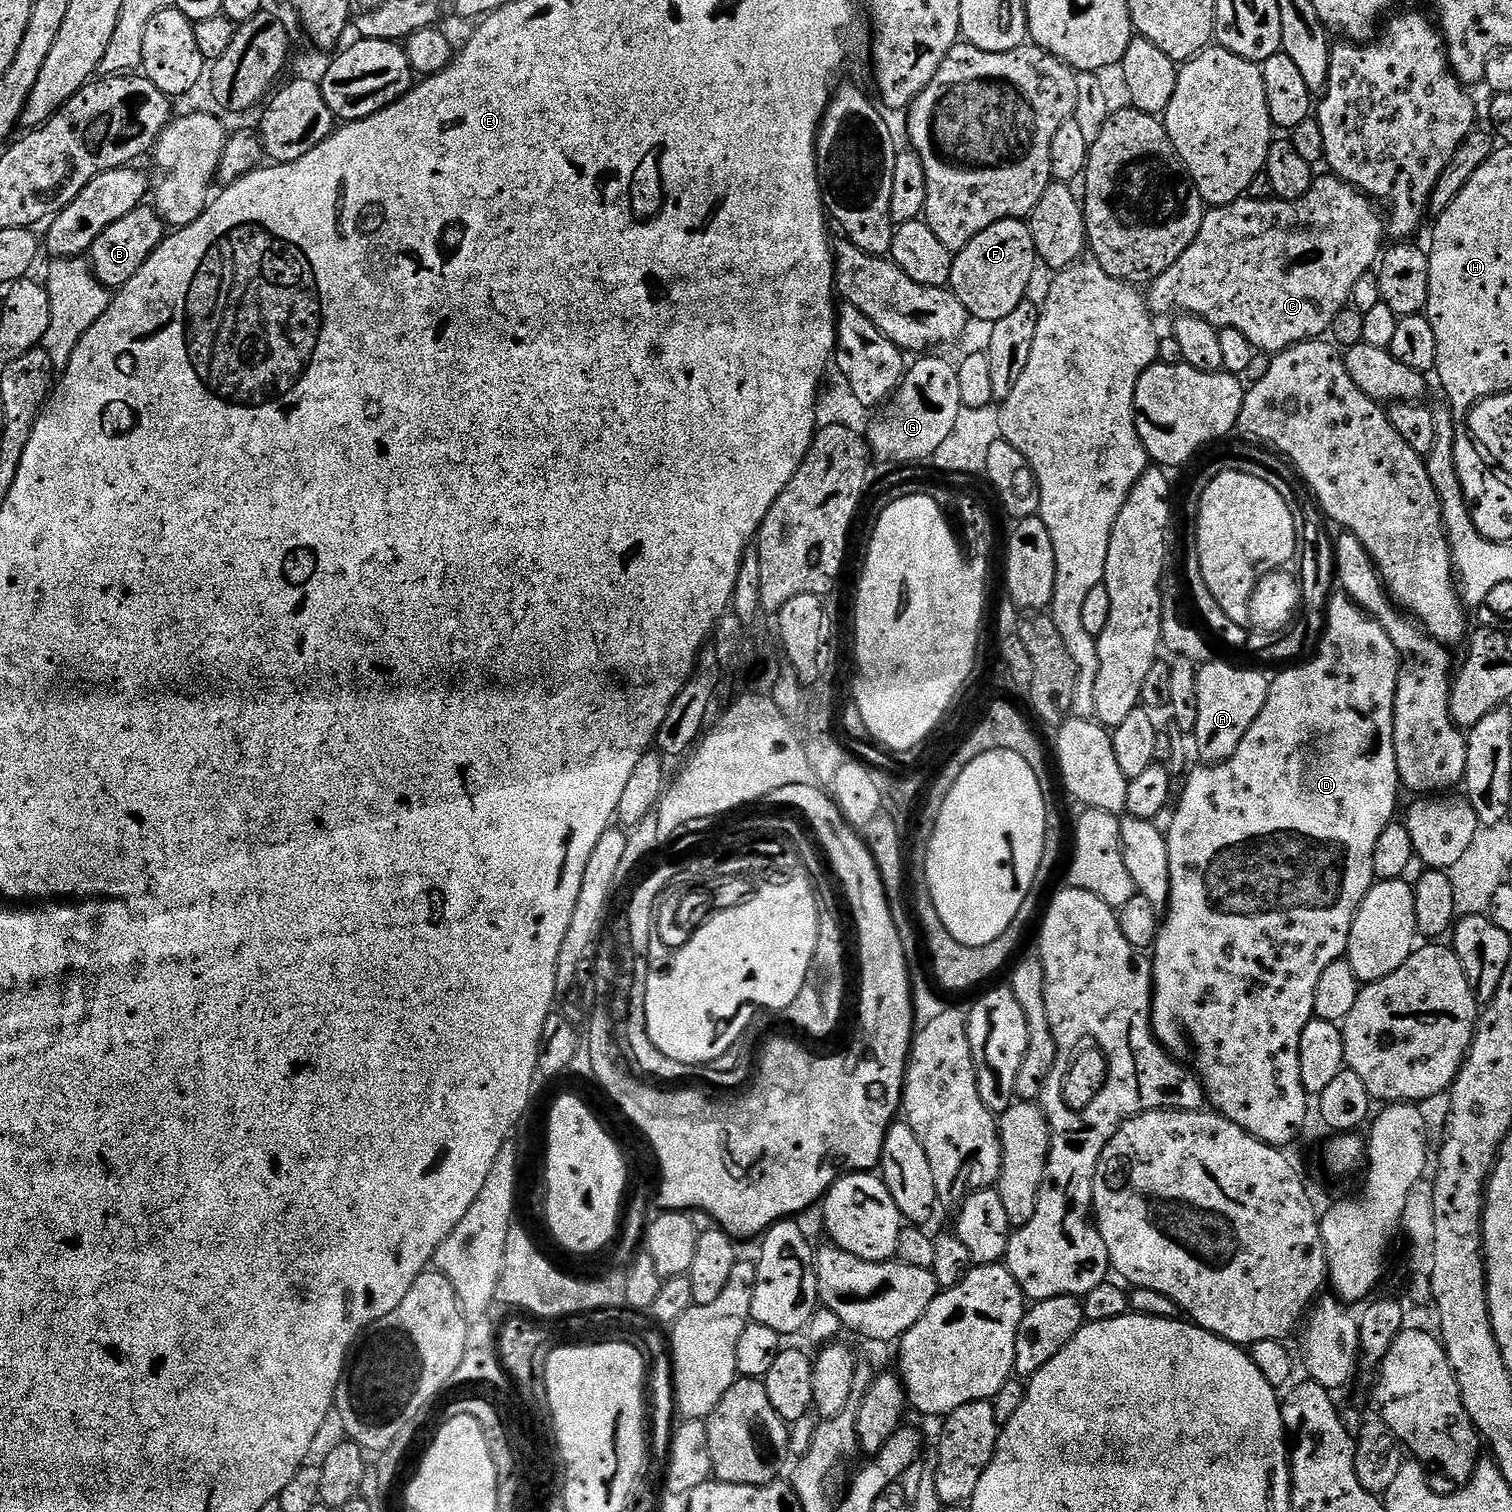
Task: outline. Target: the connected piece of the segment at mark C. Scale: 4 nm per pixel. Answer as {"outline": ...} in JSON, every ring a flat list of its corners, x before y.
{"outline":[[1335,174,1327,175,1317,175,1316,181,1312,183,1312,188,1301,200,1241,198,1232,204,1209,207,1204,214,1202,230,1198,234,1198,238,1194,238,1194,242,1186,250,1186,254,1182,254,1182,258,1178,258,1178,262,1174,262,1174,266,1170,266,1170,270,1166,270,1158,279,1152,281,1147,289,1148,307,1156,314,1172,312,1175,308,1181,308,1179,310,1181,313,1201,316,1203,320,1211,320,1219,329,1237,328,1242,330,1242,334,1246,334,1246,338,1250,338,1252,347,1261,353,1285,352,1293,344,1302,344,1306,340,1323,337,1331,329,1334,318,1338,318,1340,311,1351,301,1352,291,1358,278,1362,278,1362,274,1373,271,1374,265,1381,259,1382,249,1385,247,1384,240,1386,241,1386,224,1381,213,1380,216,1376,213,1376,208,1372,205,1375,203,1360,189,1349,184,1347,180]]}

